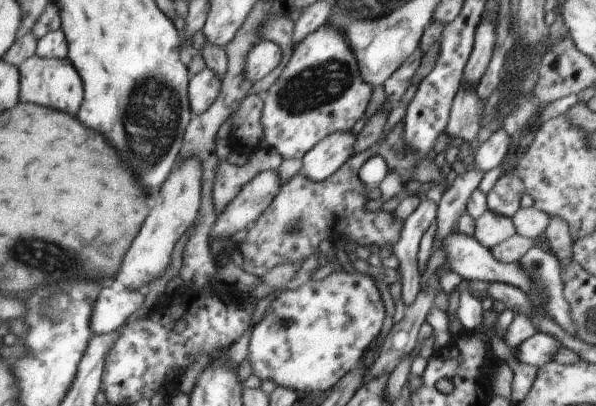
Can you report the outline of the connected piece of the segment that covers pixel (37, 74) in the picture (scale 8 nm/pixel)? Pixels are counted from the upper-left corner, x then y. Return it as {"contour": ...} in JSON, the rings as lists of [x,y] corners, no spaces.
{"contour":[[[35,55],[20,66],[22,69],[23,101],[33,101],[39,105],[47,105],[71,115],[79,115],[81,105],[85,101],[85,78],[71,58],[47,59]]]}

